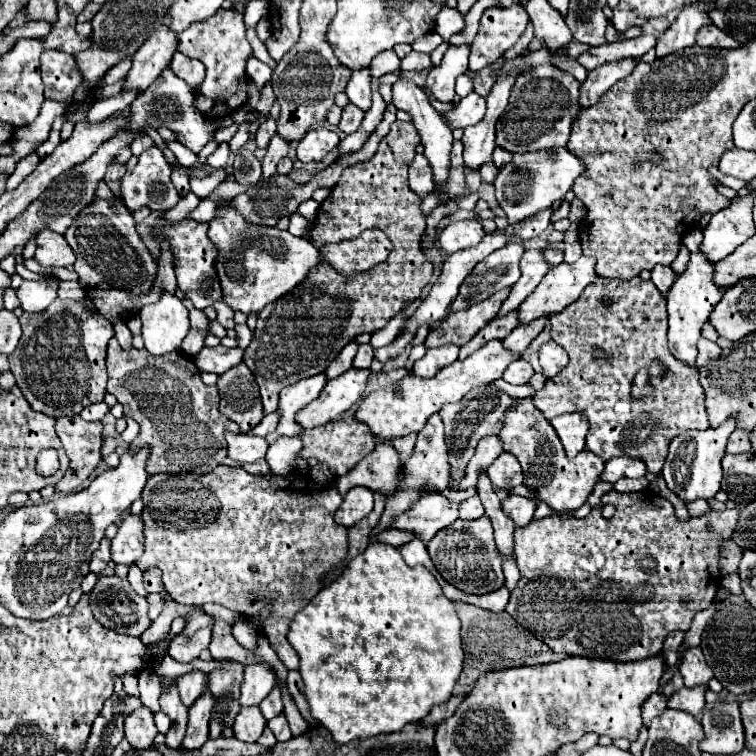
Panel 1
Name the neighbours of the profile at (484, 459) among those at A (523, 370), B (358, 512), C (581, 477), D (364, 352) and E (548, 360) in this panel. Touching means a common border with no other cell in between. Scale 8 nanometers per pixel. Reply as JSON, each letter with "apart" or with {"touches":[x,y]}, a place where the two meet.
{"A":"apart","B":"apart","C":{"touches":[500,442]},"D":"apart","E":"apart"}

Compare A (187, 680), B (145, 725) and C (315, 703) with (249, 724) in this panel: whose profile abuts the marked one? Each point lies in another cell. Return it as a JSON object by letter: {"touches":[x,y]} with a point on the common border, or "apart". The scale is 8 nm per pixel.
{"A":"apart","B":"apart","C":"apart"}

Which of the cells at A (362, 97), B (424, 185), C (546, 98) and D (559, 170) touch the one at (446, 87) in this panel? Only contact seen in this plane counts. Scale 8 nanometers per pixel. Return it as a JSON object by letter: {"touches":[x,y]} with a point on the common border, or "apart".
{"A":"apart","B":"apart","C":"apart","D":"apart"}

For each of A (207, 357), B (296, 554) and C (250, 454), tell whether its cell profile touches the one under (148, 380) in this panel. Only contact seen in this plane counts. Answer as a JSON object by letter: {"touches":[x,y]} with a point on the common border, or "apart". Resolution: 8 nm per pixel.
{"A":{"touches":[196,366]},"B":{"touches":[186,471]},"C":{"touches":[225,440]}}

